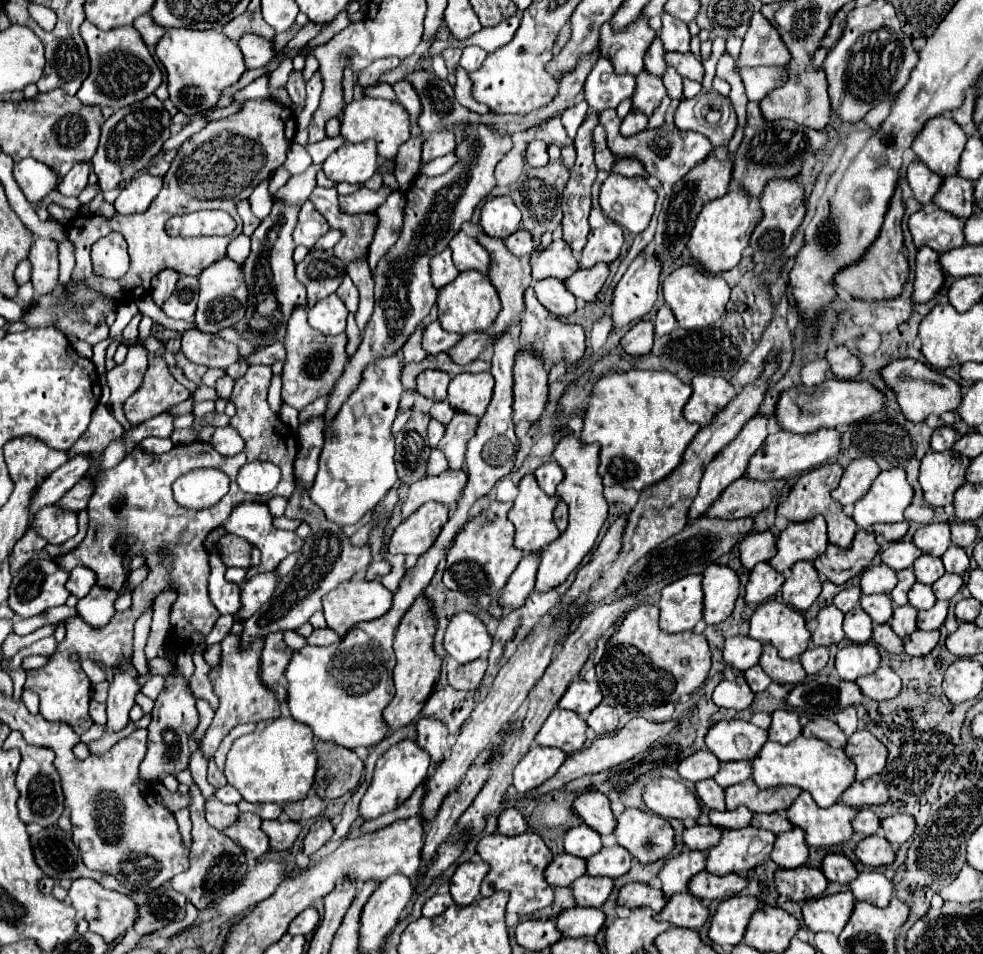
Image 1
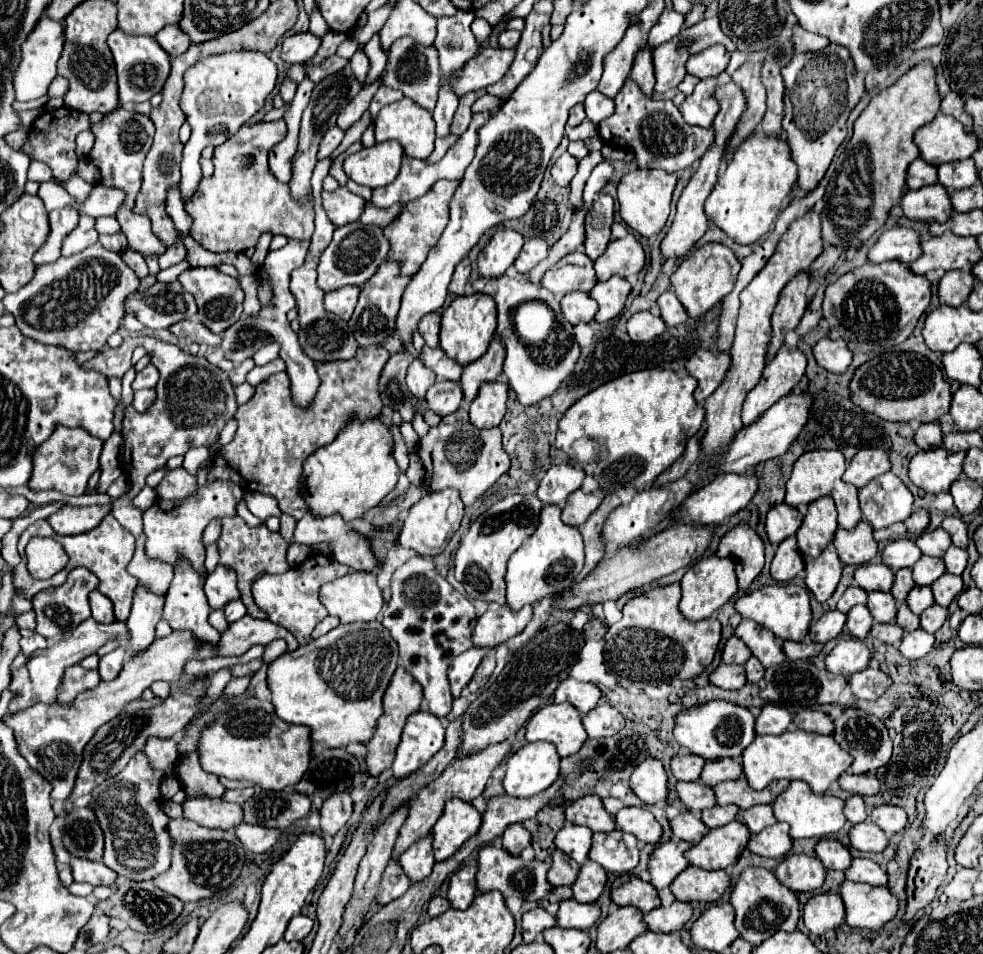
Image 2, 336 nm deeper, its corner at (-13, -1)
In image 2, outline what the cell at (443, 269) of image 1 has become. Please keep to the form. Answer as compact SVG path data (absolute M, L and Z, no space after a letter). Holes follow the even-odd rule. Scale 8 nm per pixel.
M464 257L464 261L460 261L460 265L456 267L454 277L450 281L450 293L464 295L468 291L468 279L470 279L470 261L468 261L468 257Z

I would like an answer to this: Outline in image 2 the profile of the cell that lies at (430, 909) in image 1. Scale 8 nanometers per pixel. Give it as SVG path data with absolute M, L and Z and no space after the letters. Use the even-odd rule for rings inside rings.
M442 895L432 897L432 901L428 903L428 915L430 917L438 917L438 915L442 915L448 909L450 909L450 901L446 897L442 897Z

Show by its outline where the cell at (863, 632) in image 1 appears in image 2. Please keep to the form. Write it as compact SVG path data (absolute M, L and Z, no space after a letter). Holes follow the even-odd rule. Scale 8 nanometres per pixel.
M856 605L856 607L852 607L848 611L846 627L848 627L848 631L850 631L850 635L854 639L866 639L870 629L872 629L872 625L874 625L874 619L872 619L872 615L870 615L866 605Z

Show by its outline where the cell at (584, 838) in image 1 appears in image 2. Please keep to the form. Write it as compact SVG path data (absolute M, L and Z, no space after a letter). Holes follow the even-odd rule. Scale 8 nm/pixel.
M566 823L560 833L554 839L556 847L562 849L564 853L568 853L576 863L584 863L588 859L590 853L590 845L592 845L592 831L588 827L582 825L574 825L574 823Z

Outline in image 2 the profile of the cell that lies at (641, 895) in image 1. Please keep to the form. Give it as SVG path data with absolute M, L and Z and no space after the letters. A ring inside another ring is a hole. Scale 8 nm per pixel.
M632 873L620 875L612 883L610 893L612 893L612 901L616 905L622 905L622 907L624 905L634 905L644 913L660 907L658 891L648 881L642 881L640 877L636 877Z

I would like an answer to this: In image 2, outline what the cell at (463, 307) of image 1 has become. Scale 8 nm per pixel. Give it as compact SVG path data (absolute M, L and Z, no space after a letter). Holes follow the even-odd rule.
M468 293L456 297L442 313L442 331L440 331L440 349L448 353L460 365L468 365L482 357L496 333L496 303L484 293Z

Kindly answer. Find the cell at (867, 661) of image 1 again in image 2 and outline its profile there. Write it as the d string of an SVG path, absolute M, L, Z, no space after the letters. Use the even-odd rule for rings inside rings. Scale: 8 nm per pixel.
M846 639L840 641L826 657L826 669L836 675L850 677L852 673L868 669L870 661L872 661L872 653L864 641Z

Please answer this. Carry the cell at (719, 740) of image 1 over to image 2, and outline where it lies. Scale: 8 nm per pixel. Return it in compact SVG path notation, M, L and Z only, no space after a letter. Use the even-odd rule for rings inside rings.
M710 701L694 709L686 709L676 717L676 727L674 727L674 737L676 741L690 749L692 753L704 757L704 759L738 759L742 751L754 741L756 731L754 731L754 715L734 703L728 701Z

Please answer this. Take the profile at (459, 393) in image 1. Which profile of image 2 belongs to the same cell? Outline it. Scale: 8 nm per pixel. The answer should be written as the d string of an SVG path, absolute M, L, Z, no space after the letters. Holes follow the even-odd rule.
M504 381L482 383L476 399L470 403L470 421L478 429L498 427L506 413L508 385Z

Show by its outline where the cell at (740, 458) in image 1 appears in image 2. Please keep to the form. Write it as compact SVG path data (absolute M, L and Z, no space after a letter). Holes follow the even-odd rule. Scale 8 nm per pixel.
M782 345L776 357L766 363L760 383L748 393L742 407L742 423L746 427L756 423L760 415L774 405L774 401L778 401L782 395L788 395L798 385L804 369L806 357L798 349L788 351L788 347Z

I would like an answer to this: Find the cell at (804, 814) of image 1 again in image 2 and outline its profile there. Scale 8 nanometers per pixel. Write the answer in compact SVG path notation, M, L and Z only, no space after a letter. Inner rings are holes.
M792 781L790 787L780 797L776 797L776 801L772 803L772 809L774 809L774 817L778 821L784 821L790 825L790 835L794 839L806 839L806 837L820 839L826 835L834 835L846 823L844 801L838 797L832 797L832 795L814 795L810 791L808 783L804 783L804 781Z

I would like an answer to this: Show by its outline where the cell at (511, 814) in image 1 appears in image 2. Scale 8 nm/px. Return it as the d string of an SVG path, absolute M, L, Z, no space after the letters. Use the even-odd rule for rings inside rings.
M520 823L508 827L508 829L504 831L504 835L502 835L504 849L506 849L508 853L512 853L512 855L520 855L522 849L526 849L526 847L530 845L530 841L532 841L530 831L528 831L524 825L520 825Z

